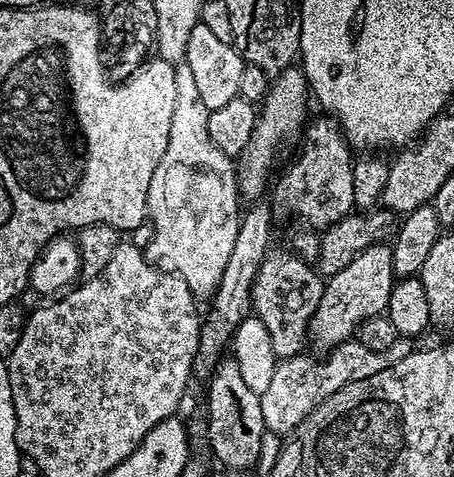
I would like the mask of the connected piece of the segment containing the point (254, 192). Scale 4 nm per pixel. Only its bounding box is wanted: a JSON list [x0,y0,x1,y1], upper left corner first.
[236,67,311,198]

